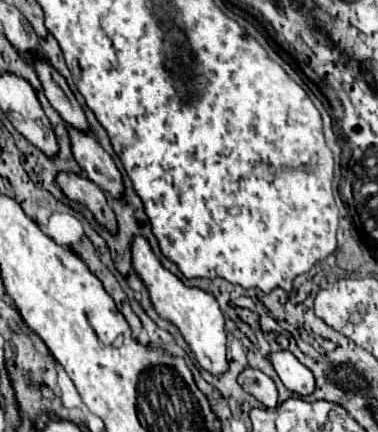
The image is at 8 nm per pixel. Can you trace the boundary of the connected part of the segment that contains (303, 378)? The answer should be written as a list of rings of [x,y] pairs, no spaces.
[[[288,350],[272,352],[270,360],[282,384],[288,390],[296,392],[298,396],[308,396],[314,390],[314,374],[304,364],[300,364],[292,352]]]

